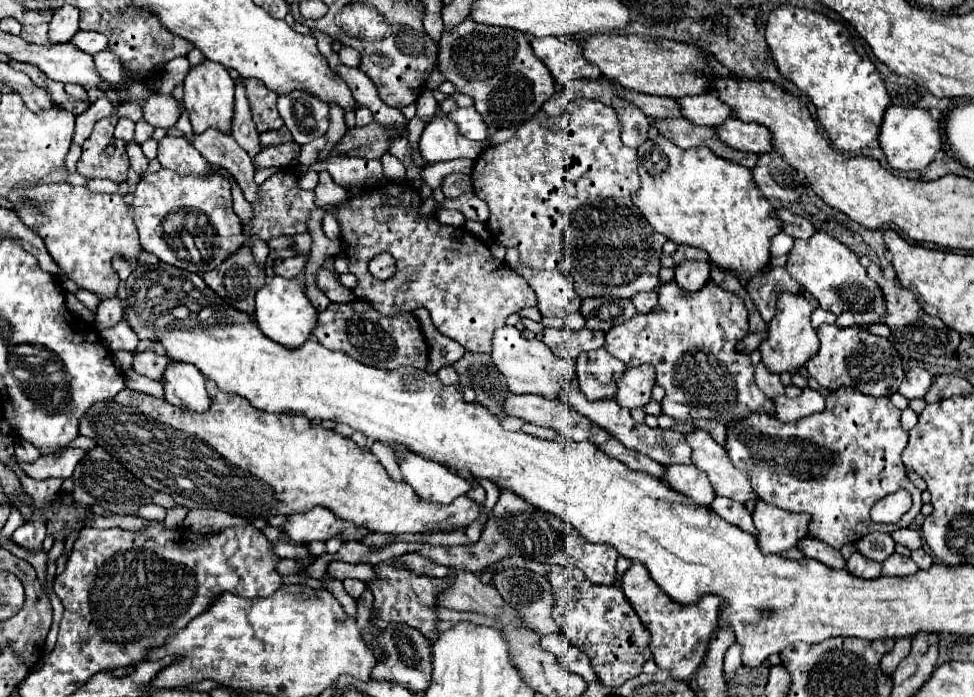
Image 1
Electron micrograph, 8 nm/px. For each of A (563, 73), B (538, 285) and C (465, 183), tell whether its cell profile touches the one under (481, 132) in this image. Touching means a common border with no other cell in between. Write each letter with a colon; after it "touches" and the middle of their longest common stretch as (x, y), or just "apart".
A: apart
B: apart
C: apart

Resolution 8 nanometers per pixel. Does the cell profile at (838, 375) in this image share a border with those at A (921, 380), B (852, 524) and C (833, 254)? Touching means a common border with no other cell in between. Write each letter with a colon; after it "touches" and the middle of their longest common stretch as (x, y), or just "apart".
A: touches (902, 380)
B: touches (860, 391)
C: touches (860, 326)

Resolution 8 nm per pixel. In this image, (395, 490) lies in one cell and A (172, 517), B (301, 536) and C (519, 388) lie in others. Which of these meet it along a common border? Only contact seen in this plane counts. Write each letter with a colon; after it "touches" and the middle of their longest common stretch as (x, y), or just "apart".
A: touches (183, 506)
B: touches (333, 514)
C: apart

